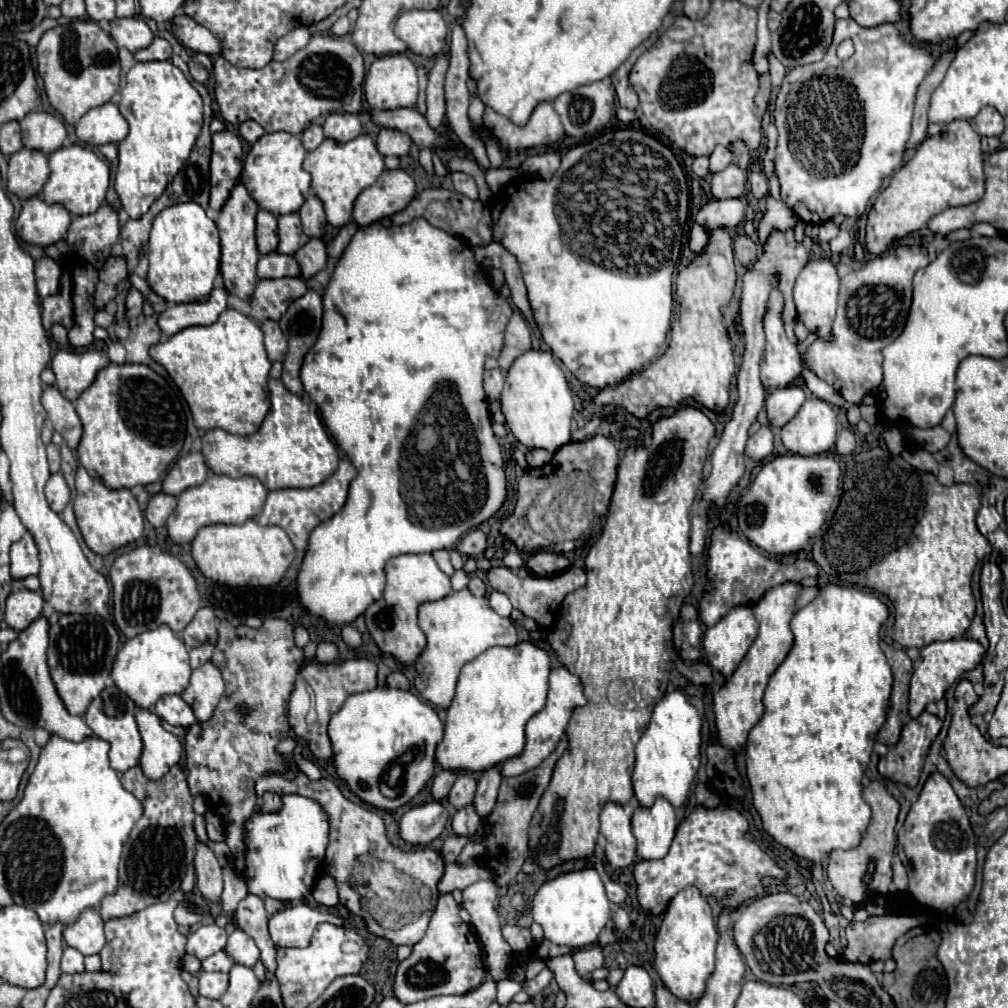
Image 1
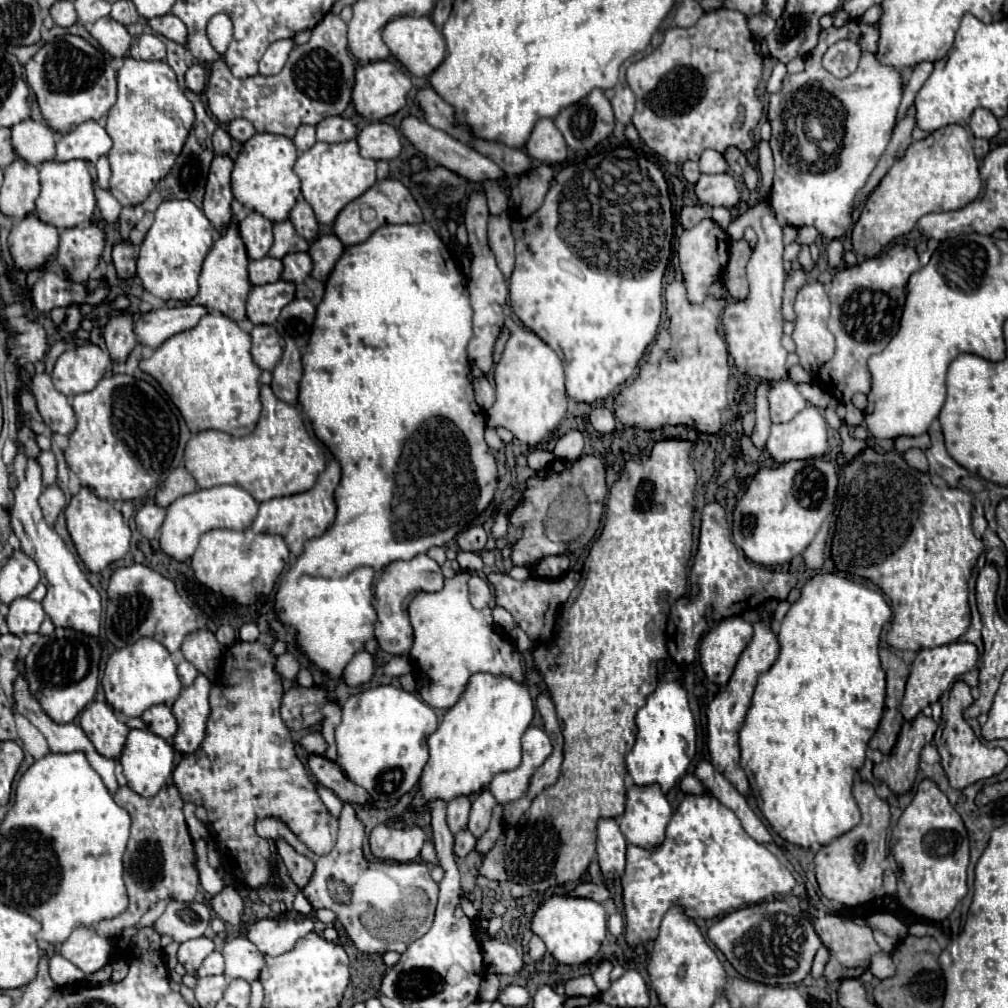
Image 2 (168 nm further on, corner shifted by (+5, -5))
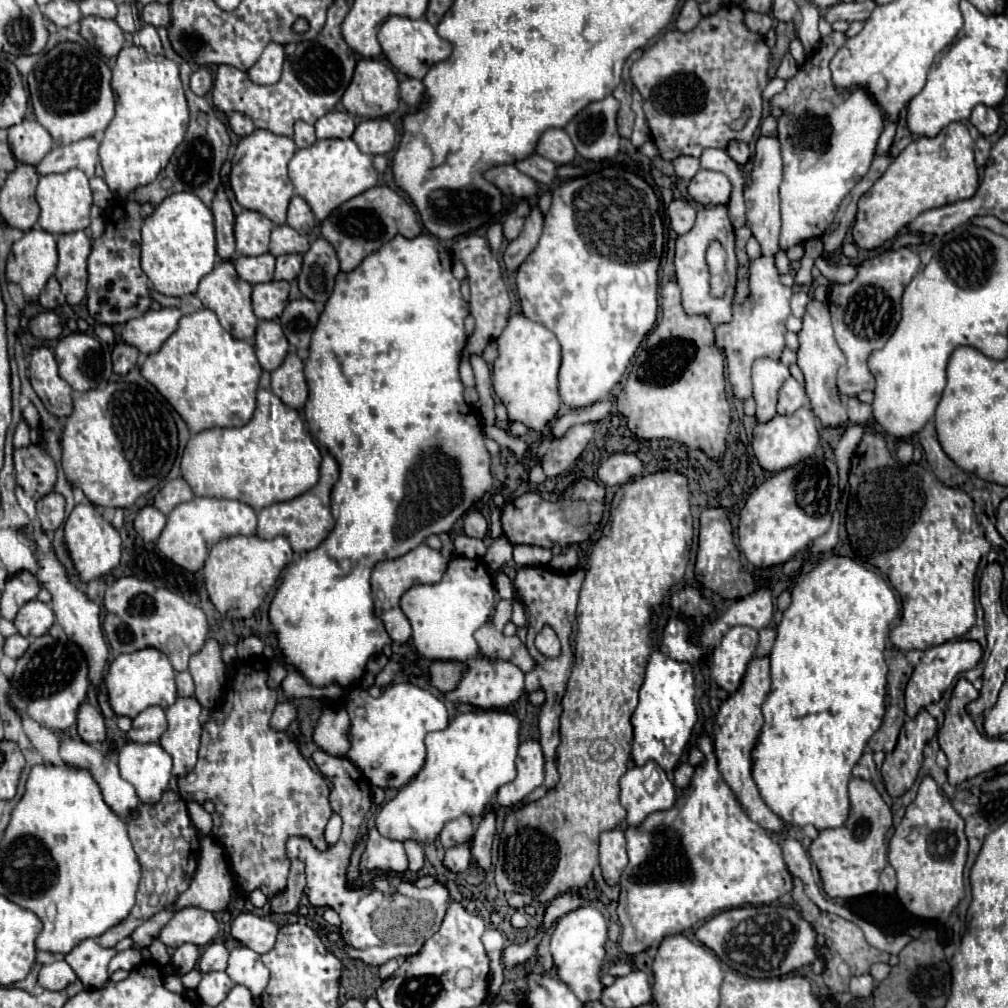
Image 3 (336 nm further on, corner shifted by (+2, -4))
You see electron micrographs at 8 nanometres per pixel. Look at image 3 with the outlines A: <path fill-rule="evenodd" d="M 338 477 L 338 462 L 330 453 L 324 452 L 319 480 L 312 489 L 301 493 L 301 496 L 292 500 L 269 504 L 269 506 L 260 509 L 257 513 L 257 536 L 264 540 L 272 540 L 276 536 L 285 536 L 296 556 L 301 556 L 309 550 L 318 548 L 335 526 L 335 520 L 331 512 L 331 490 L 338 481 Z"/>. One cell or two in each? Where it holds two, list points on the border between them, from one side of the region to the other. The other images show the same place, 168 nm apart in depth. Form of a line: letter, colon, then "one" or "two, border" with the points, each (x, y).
A: one

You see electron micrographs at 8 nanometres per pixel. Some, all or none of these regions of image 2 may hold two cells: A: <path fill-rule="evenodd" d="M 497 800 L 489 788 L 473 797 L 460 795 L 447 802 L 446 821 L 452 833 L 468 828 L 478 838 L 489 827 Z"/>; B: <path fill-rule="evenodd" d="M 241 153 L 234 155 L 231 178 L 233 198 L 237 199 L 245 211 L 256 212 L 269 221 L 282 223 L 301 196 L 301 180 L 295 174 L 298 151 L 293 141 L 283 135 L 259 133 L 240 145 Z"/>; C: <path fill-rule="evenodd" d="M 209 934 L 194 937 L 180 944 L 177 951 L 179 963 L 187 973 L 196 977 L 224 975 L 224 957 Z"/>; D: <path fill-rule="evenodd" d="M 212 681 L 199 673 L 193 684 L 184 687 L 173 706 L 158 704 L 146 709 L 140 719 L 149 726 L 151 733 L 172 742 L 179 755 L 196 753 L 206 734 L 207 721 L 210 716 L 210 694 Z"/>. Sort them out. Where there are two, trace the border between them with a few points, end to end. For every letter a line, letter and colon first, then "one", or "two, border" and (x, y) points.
A: two, border (472, 797), (467, 821), (468, 827)
B: one
C: two, border (218, 948), (214, 949), (200, 963), (195, 973), (196, 975)
D: two, border (172, 706), (172, 714), (178, 724), (172, 741)

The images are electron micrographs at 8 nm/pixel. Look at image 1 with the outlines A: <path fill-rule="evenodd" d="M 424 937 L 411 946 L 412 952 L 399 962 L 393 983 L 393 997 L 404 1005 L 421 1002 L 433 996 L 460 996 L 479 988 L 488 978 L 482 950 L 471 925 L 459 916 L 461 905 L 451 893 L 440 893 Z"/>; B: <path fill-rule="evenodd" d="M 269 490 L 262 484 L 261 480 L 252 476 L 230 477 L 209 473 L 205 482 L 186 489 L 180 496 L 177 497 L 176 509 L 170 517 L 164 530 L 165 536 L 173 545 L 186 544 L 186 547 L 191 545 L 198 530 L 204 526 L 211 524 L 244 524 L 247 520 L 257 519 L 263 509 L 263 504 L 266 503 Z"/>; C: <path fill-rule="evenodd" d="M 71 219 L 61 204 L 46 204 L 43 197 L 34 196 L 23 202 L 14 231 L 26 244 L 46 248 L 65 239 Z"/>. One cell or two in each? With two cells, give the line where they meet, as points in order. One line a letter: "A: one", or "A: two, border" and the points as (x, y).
A: one
B: one
C: one

